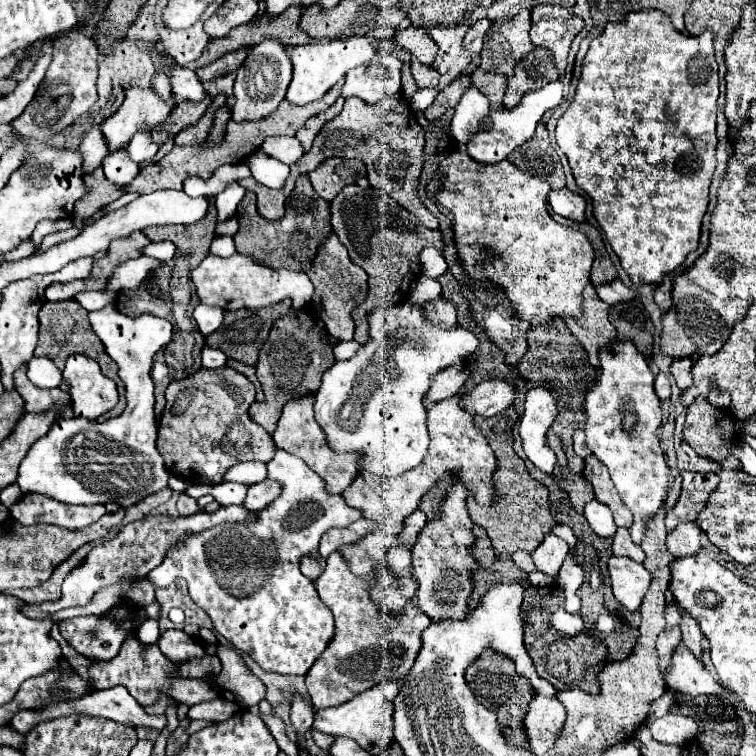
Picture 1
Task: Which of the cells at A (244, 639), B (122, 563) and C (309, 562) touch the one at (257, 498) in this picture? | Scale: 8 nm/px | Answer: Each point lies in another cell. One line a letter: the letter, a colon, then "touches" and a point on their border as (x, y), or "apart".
A: touches (276, 497)
B: touches (246, 508)
C: apart

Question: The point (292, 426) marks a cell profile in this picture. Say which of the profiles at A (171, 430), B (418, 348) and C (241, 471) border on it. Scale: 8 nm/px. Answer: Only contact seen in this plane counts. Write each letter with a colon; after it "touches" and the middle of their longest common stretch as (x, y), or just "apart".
A: touches (273, 441)
B: touches (325, 438)
C: apart

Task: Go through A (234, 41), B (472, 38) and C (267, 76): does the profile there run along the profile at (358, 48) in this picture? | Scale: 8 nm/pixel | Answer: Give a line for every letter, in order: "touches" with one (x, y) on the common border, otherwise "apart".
A: touches (302, 44)
B: apart
C: touches (292, 75)

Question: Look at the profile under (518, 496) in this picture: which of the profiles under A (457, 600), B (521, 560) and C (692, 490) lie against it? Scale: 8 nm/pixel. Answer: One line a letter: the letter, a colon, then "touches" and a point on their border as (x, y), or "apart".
A: touches (467, 509)
B: touches (522, 550)
C: apart

